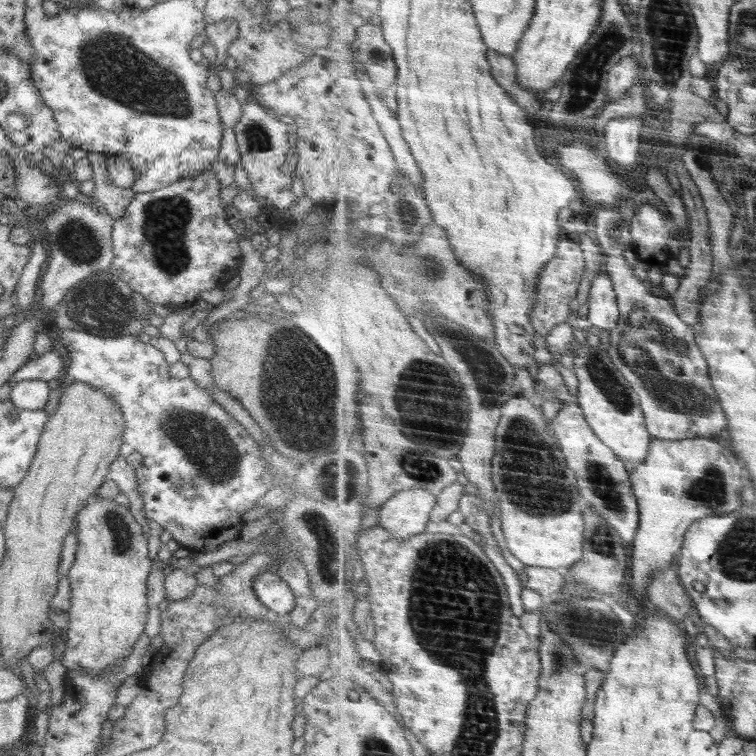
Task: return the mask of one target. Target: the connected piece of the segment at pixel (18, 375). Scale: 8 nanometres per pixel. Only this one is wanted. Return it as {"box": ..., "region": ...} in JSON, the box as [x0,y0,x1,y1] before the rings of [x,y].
{"box":[9,351,65,383],"region":[[[50,351],[45,354],[33,356],[9,379],[12,383],[22,380],[62,380],[65,376],[64,360],[58,351]]]}

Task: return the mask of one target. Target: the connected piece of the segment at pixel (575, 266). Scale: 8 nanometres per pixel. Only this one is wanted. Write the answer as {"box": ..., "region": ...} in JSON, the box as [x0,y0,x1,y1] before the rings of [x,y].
{"box":[533,236,587,337],"region":[[[563,236],[558,243],[558,254],[541,274],[538,287],[537,307],[533,310],[534,328],[542,337],[550,336],[553,328],[567,322],[572,313],[572,303],[578,299],[581,284],[587,270],[585,249],[578,242]]]}

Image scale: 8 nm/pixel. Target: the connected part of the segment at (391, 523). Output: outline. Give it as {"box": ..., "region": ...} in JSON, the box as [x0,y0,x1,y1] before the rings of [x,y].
{"box":[380,489,438,540],"region":[[[424,489],[401,490],[381,506],[380,524],[392,531],[395,537],[408,540],[415,534],[426,532],[436,504],[438,495],[433,492]]]}

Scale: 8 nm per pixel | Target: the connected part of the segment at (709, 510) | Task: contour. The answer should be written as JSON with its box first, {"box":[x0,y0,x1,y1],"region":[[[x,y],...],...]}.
{"box":[627,437,746,614],"region":[[[698,437],[684,440],[664,440],[654,438],[650,445],[650,454],[645,462],[632,467],[631,478],[634,492],[638,495],[641,506],[641,529],[634,542],[633,566],[627,589],[632,597],[632,608],[639,614],[639,609],[646,608],[644,600],[650,600],[649,586],[655,574],[663,568],[678,564],[690,527],[704,518],[716,514],[736,512],[744,504],[744,482],[746,477],[741,459],[732,448],[726,448],[712,437]]]}

